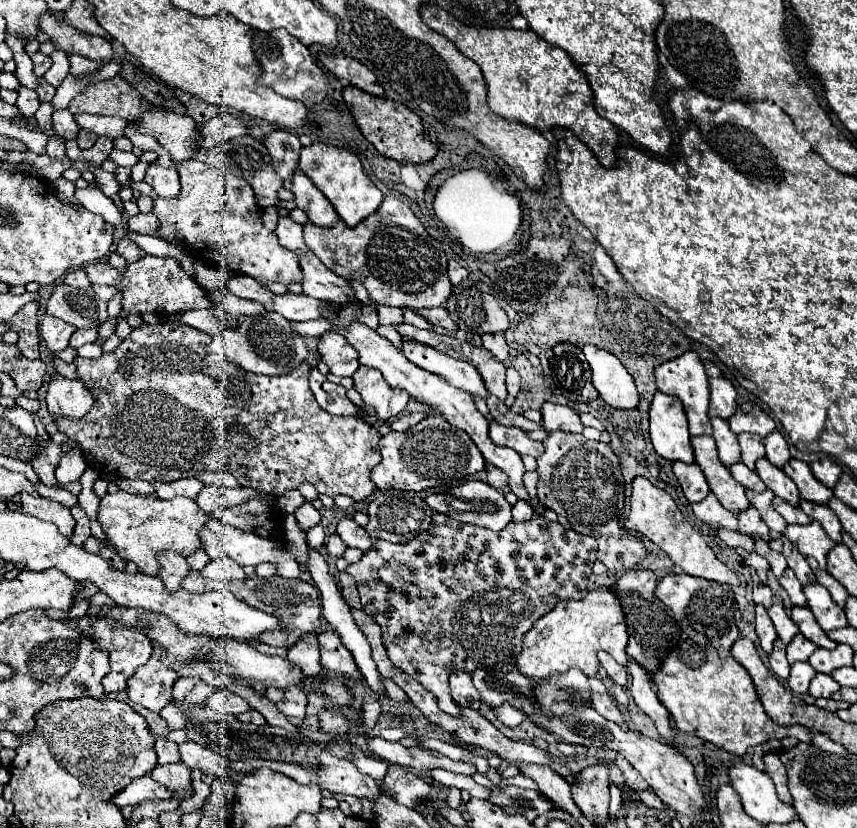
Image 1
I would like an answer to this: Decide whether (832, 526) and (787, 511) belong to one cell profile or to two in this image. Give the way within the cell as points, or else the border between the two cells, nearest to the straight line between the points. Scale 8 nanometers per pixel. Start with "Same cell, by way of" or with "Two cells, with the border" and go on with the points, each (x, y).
Two cells, with the border (799, 506), (802, 508), (802, 511), (804, 511), (804, 513), (806, 513), (806, 515), (808, 515), (808, 517), (810, 517), (810, 519), (813, 520)

